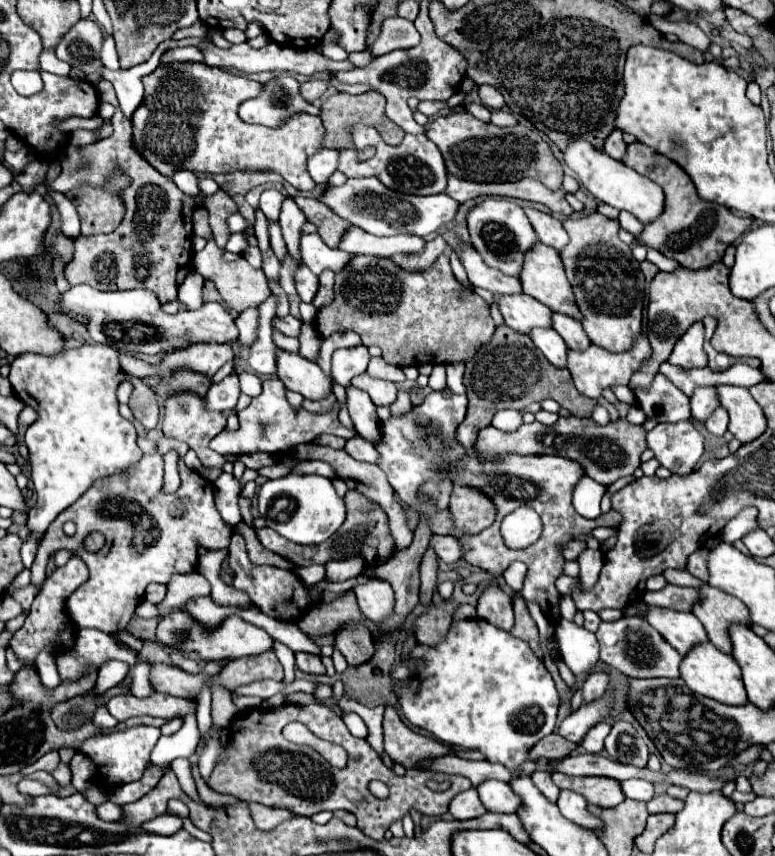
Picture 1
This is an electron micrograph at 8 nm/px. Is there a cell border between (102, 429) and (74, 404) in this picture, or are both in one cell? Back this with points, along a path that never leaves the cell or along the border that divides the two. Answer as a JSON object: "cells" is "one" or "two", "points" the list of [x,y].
{"cells":"one","points":[[87,420]]}

